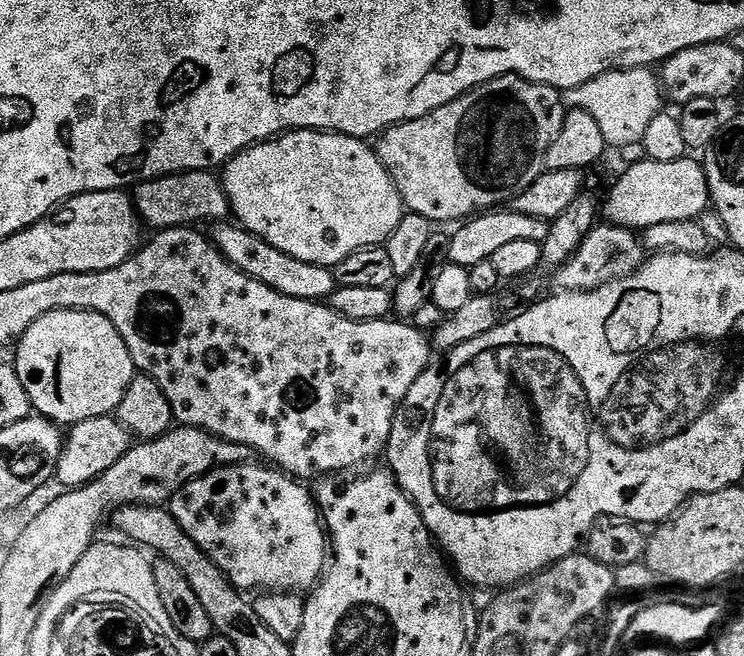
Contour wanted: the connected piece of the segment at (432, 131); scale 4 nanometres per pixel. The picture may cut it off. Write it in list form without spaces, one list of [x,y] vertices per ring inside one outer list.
[[[500,76],[496,80],[479,84],[476,88],[472,88],[466,94],[459,96],[458,99],[451,100],[448,104],[442,105],[441,108],[435,108],[433,112],[428,112],[424,116],[387,128],[385,132],[380,133],[375,141],[374,151],[379,156],[382,166],[390,174],[390,178],[394,182],[394,186],[398,190],[398,194],[408,212],[422,214],[422,218],[433,222],[439,222],[439,220],[463,222],[477,214],[483,214],[489,210],[496,210],[501,206],[507,205],[515,200],[518,194],[522,194],[527,188],[534,186],[536,179],[546,171],[544,167],[546,150],[550,150],[554,138],[558,138],[558,130],[562,130],[565,111],[561,89],[554,86],[546,86],[545,84],[535,84],[529,80],[522,79],[521,76]]]

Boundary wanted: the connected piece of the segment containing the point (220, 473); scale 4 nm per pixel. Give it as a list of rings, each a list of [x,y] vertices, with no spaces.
[[[256,462],[217,468],[181,486],[170,499],[172,517],[224,572],[236,588],[268,590],[311,589],[323,577],[330,556],[330,537],[324,527],[316,497],[301,481],[275,467],[259,468]]]

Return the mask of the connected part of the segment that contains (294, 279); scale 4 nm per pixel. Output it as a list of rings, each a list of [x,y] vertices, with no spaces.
[[[216,222],[211,225],[210,239],[222,255],[238,270],[252,276],[260,284],[270,286],[270,290],[278,290],[278,294],[286,294],[299,300],[315,300],[324,302],[336,291],[336,273],[333,269],[323,268],[314,262],[298,262],[298,258],[290,258],[290,254],[282,254],[270,242],[258,238],[252,232],[240,227],[236,222]]]

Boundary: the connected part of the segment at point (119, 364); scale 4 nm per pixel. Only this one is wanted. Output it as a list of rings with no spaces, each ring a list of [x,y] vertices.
[[[58,310],[38,318],[15,345],[14,363],[33,409],[61,426],[110,416],[138,374],[118,330],[97,312]]]

